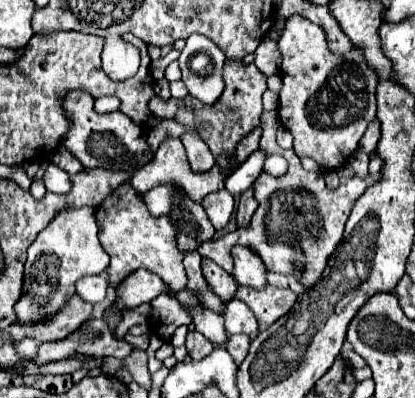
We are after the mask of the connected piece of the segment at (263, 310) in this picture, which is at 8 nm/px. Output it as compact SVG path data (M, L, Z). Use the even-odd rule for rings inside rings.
M268 285L262 291L238 287L236 299L244 301L254 311L260 327L266 329L294 307L294 303L298 301L298 295L292 293L290 289L280 289L280 287Z

